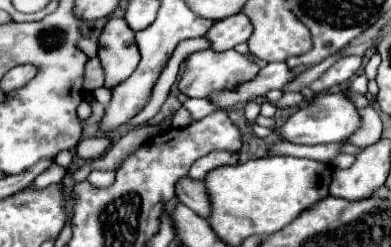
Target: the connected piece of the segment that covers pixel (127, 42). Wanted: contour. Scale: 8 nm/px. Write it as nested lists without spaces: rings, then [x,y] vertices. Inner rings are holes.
[[[111,17],[99,37],[97,51],[103,71],[105,71],[105,87],[113,87],[119,81],[125,81],[139,63],[139,51],[135,45],[135,33],[123,19]]]

